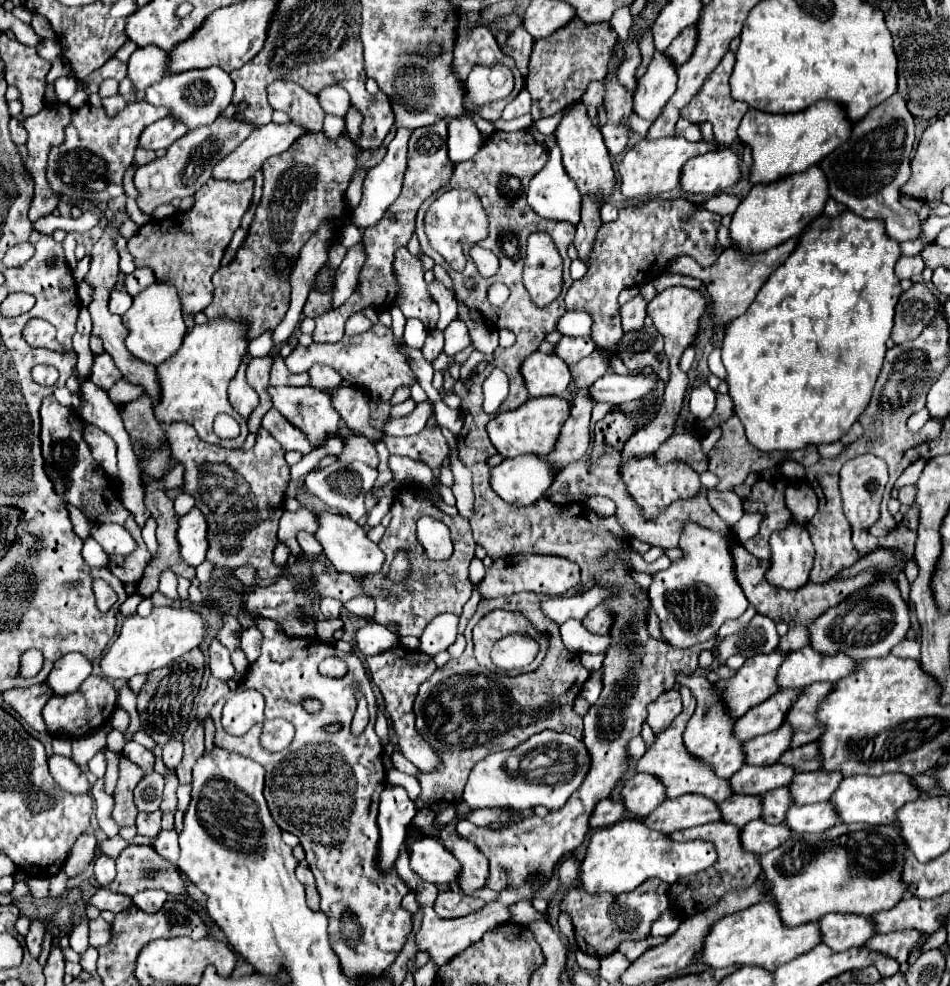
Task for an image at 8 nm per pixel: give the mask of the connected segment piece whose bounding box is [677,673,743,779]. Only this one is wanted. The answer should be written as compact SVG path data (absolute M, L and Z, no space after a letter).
M677 673L677 683L687 685L697 697L697 709L695 709L693 717L689 719L687 729L683 733L685 749L695 759L709 763L717 777L729 779L733 773L737 773L743 767L743 751L741 751L741 741L735 741L735 737L731 737L733 721L729 717L725 717L723 703L719 701L719 697L715 693L713 683L709 683L707 677L703 677L703 675L685 675L685 673Z

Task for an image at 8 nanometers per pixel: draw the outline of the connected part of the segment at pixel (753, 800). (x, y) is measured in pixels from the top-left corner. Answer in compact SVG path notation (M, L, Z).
M731 795L725 801L717 803L721 811L721 821L743 827L747 821L753 821L759 817L759 797L743 797L743 795Z

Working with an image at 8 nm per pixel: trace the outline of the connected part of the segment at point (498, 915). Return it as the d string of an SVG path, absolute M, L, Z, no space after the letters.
M401 845L399 849L399 857L395 861L395 871L397 875L403 879L403 883L417 893L417 905L419 909L423 911L423 919L421 919L421 929L417 931L415 935L415 943L417 943L417 949L419 951L425 951L429 953L429 959L441 967L445 965L447 961L451 961L457 953L461 953L463 949L467 949L471 943L479 941L479 937L487 931L487 929L493 929L495 925L501 925L501 923L507 923L509 921L509 905L515 903L515 901L521 901L521 899L527 899L531 901L535 893L531 893L531 889L507 889L507 891L501 891L499 893L499 899L497 901L491 901L485 905L485 909L477 911L477 913L471 913L467 917L459 917L459 919L441 919L437 917L437 913L433 911L433 901L438 895L438 888L433 883L427 883L423 881L421 877L415 877L415 873L411 873L409 869L409 853L407 853L407 847Z

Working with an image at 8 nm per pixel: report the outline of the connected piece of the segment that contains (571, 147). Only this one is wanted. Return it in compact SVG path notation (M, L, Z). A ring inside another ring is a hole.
M575 101L563 109L563 119L557 125L555 137L557 137L557 145L563 151L563 165L565 165L567 173L571 175L571 179L577 183L581 195L599 195L599 199L603 203L603 199L607 199L613 191L615 173L611 169L611 159L609 159L609 151L603 143L603 135L601 135L599 127L595 127L591 123L583 101Z

